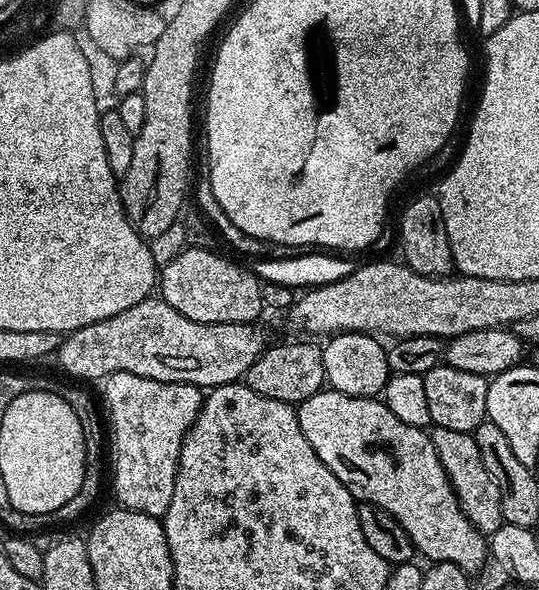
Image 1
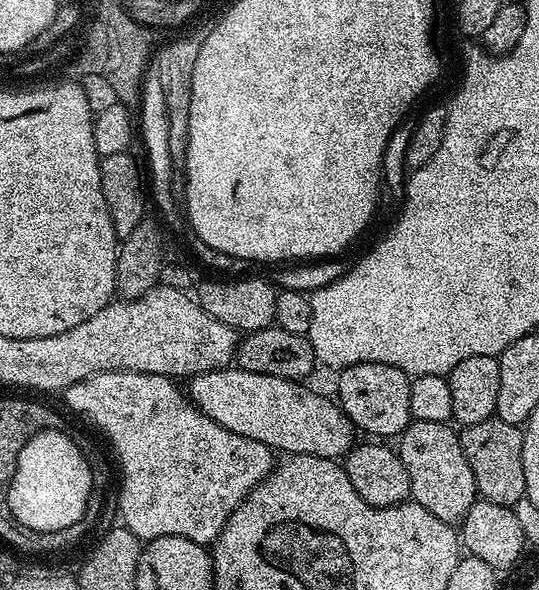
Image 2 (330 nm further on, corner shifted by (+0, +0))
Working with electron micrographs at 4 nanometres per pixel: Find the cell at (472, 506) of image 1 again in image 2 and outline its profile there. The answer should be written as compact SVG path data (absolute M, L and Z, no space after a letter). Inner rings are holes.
M413 420L398 437L398 451L406 474L410 474L411 499L426 506L426 510L430 510L434 518L442 518L442 522L453 526L463 522L478 493L474 470L470 470L470 462L466 462L466 454L462 454L457 429L451 423Z

